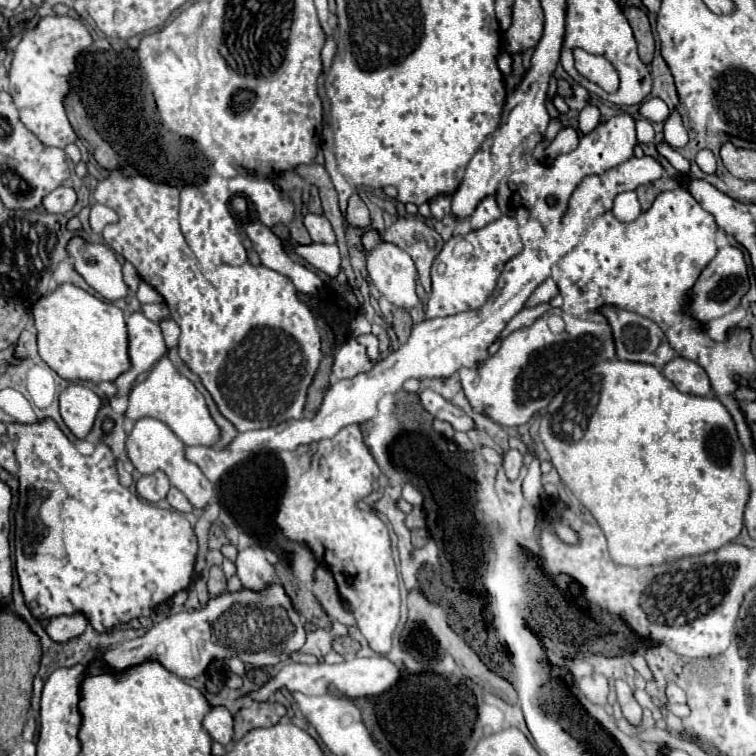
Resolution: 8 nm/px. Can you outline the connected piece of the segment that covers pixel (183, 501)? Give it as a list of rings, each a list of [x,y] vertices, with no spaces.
[[[171,488],[171,490],[169,490],[167,502],[169,502],[169,506],[173,506],[173,508],[179,510],[179,512],[191,512],[191,510],[193,510],[193,506],[189,504],[189,500],[187,500],[177,488]]]

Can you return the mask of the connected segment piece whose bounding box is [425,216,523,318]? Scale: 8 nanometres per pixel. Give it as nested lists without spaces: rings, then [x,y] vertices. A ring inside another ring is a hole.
[[[501,216],[479,230],[471,230],[467,234],[467,242],[471,246],[469,254],[453,254],[457,240],[459,238],[451,238],[449,242],[445,242],[443,250],[433,262],[431,268],[433,292],[427,302],[427,314],[425,314],[427,318],[451,316],[465,310],[481,308],[489,300],[493,286],[497,284],[497,278],[501,274],[501,270],[495,266],[505,266],[505,262],[509,262],[513,256],[517,256],[523,250],[517,220],[511,216]]]

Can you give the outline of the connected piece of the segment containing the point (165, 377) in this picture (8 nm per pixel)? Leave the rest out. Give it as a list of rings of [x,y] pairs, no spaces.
[[[165,356],[157,362],[157,366],[151,368],[151,372],[143,382],[133,386],[129,394],[129,406],[127,406],[125,418],[135,422],[145,416],[163,420],[163,424],[167,424],[185,446],[197,446],[197,444],[213,446],[219,440],[219,428],[209,416],[203,394],[191,384],[191,380],[181,376]]]

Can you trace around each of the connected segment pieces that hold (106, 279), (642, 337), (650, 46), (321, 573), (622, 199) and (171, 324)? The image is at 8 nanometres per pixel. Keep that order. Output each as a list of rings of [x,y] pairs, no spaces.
[[[73,236],[67,242],[67,254],[73,258],[77,274],[81,274],[83,280],[105,300],[115,302],[127,296],[129,288],[121,278],[121,264],[109,246]]]
[[[605,306],[601,310],[601,314],[607,318],[607,322],[613,328],[613,336],[615,336],[615,346],[617,346],[617,356],[621,360],[629,360],[629,362],[645,362],[645,364],[653,364],[657,368],[663,368],[671,358],[675,358],[675,350],[671,348],[671,344],[667,342],[663,330],[651,322],[649,318],[643,318],[635,312],[627,312],[627,310],[619,310],[615,306]]]
[[[625,6],[625,16],[633,28],[635,40],[639,44],[639,56],[645,64],[651,64],[653,58],[653,50],[655,50],[655,40],[653,40],[653,32],[651,32],[651,24],[647,14],[641,8],[635,6]]]
[[[317,566],[315,568],[315,588],[311,588],[317,596],[317,600],[321,602],[323,610],[329,614],[331,620],[337,620],[345,626],[353,626],[355,624],[355,618],[351,616],[351,612],[347,612],[341,604],[341,598],[339,598],[339,592],[337,592],[337,586],[335,586],[335,580],[331,578],[331,572],[329,568],[325,566]]]
[[[623,192],[615,198],[615,204],[613,204],[613,216],[619,220],[619,222],[633,222],[639,214],[641,214],[641,208],[639,208],[639,200],[635,196],[635,192]]]
[[[163,318],[161,322],[159,322],[159,326],[161,326],[161,330],[163,330],[163,336],[165,336],[165,344],[173,344],[173,346],[177,346],[177,338],[179,338],[179,326],[177,326],[177,322],[175,320],[171,320],[171,318]]]

